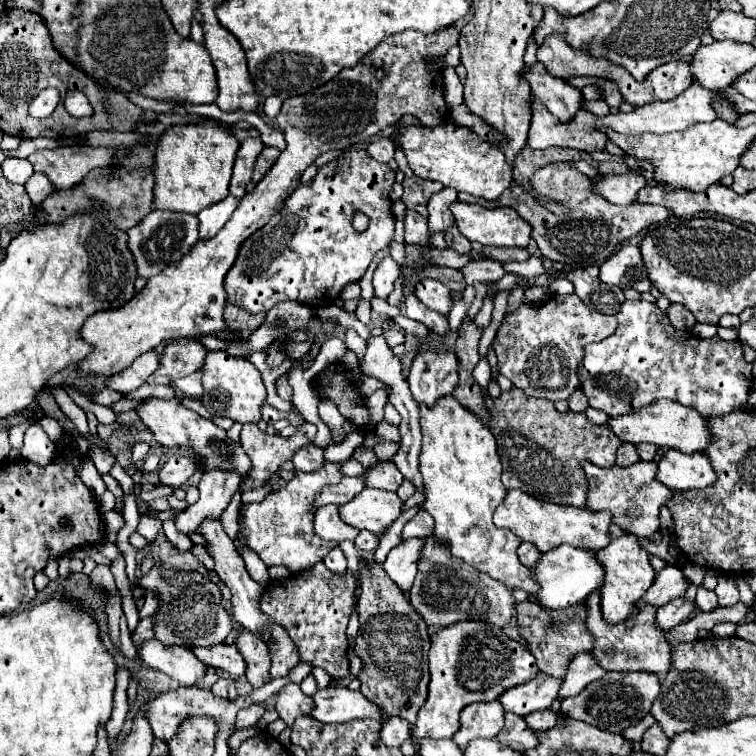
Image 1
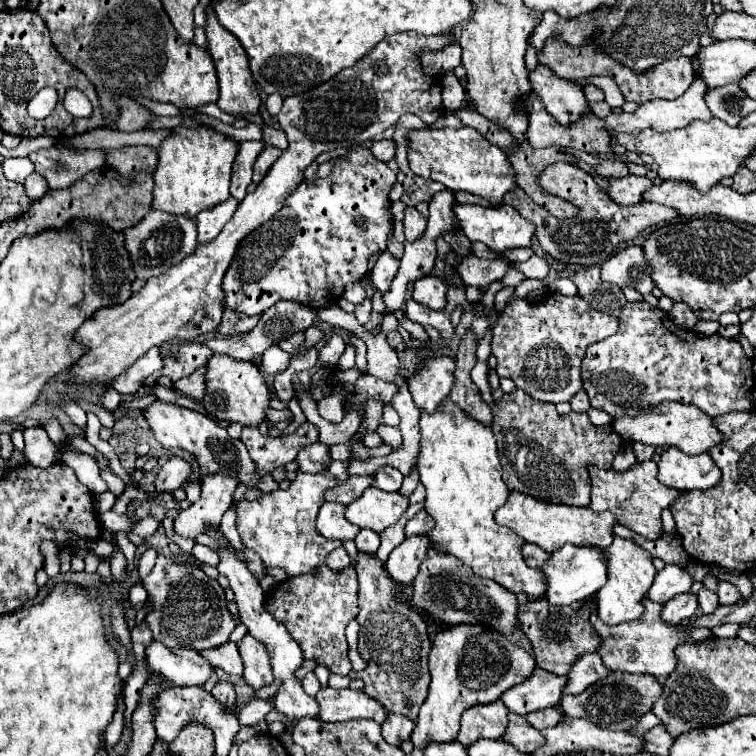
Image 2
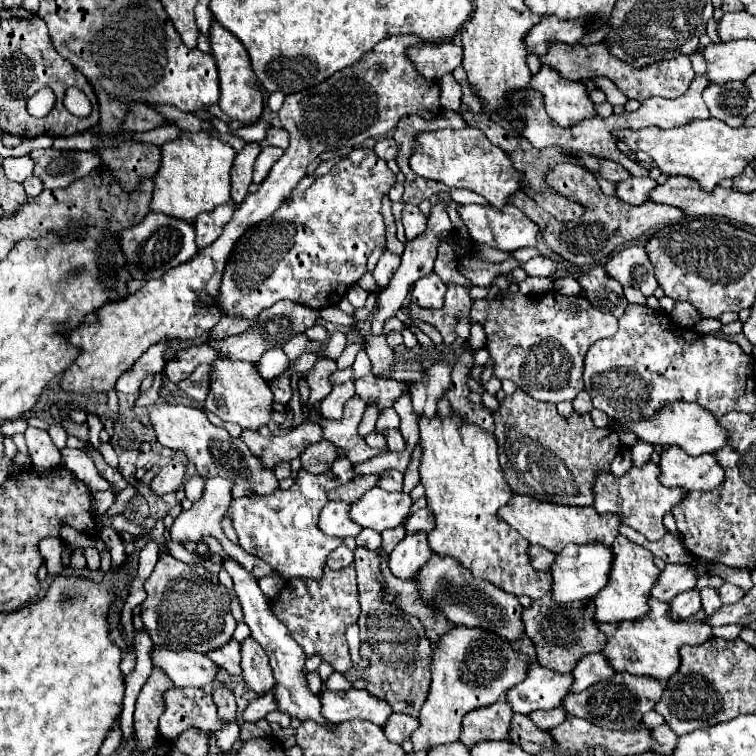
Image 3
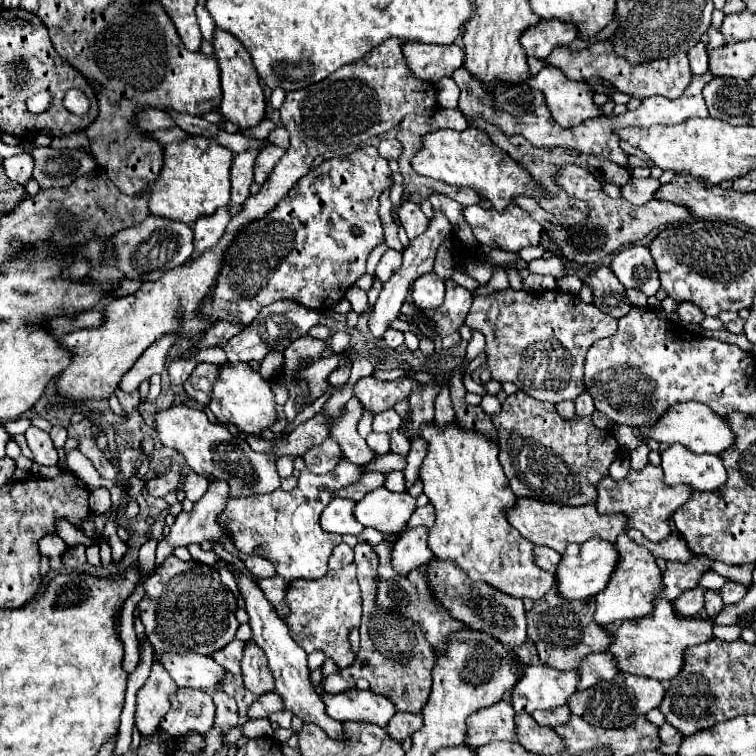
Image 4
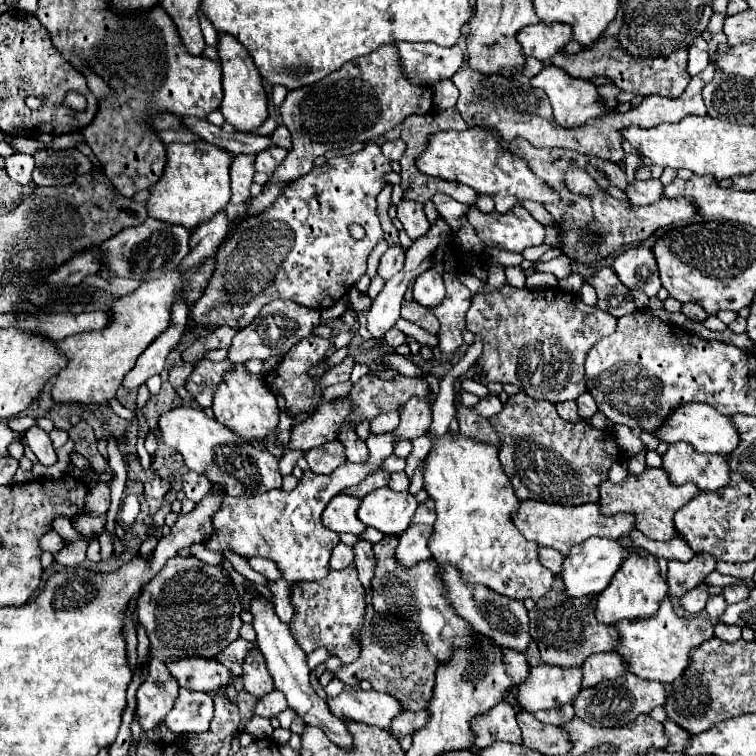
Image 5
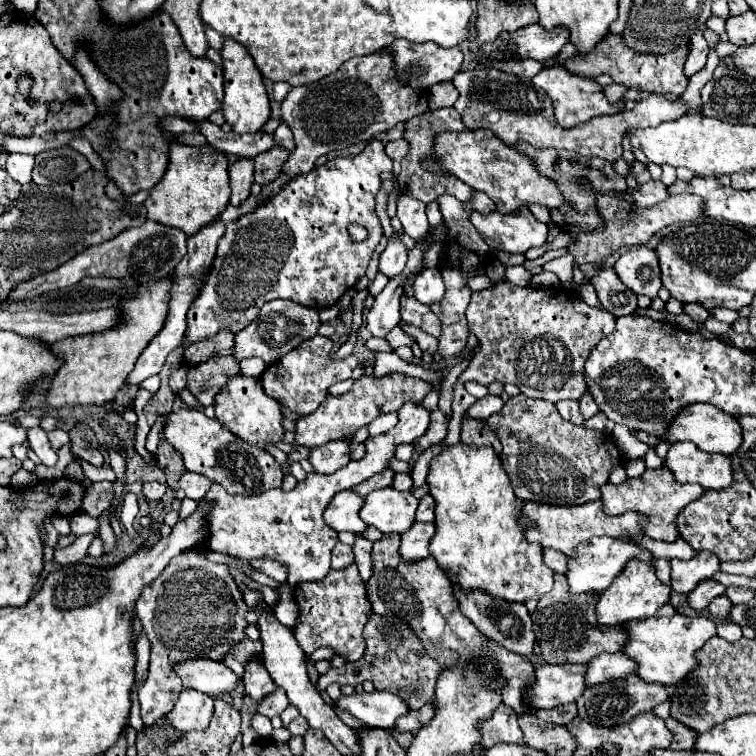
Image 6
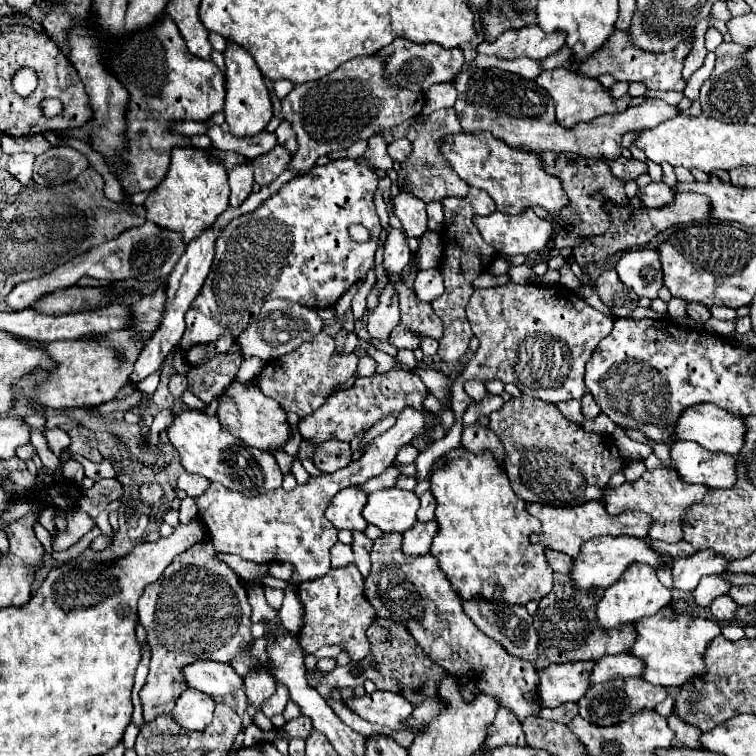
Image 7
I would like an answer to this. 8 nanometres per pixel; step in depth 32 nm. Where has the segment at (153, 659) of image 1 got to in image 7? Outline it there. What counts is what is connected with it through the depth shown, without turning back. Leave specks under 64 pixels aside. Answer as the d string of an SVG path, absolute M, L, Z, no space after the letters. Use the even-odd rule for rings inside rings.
M200 660L188 664L184 666L182 674L188 688L210 694L212 698L234 694L244 684L244 680L232 670L230 664L212 662L212 660Z

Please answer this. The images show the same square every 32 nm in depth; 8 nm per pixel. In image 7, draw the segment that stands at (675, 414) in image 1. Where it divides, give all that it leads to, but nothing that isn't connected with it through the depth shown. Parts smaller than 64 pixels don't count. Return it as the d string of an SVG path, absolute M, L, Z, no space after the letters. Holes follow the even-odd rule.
M696 404L684 410L684 414L680 414L680 422L676 422L674 426L674 440L692 440L710 452L724 452L736 456L744 446L744 432L746 426L742 416L734 416L716 404Z

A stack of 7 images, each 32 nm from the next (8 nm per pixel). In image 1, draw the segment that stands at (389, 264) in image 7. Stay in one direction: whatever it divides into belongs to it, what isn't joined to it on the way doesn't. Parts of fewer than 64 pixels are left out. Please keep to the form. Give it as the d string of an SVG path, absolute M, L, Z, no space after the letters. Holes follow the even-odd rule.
M392 256L384 258L378 266L378 270L374 272L374 296L386 300L388 294L394 290L394 282L398 280L400 276L400 268L398 264L392 260Z

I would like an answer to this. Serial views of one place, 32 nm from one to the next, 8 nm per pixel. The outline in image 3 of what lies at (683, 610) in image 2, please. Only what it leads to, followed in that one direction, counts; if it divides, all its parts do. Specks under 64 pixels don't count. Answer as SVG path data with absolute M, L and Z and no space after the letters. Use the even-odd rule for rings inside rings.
M688 590L684 594L678 594L672 602L668 602L668 616L672 620L688 620L700 610L700 594L698 590Z

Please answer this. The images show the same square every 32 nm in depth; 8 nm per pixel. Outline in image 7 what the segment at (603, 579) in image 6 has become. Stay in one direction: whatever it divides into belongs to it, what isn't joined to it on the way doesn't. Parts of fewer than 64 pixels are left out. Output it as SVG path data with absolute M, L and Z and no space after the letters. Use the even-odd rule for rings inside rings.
M598 536L598 538L592 538L592 540L584 542L584 546L580 546L580 554L572 562L572 570L570 570L572 586L576 590L608 588L608 586L612 586L622 576L622 572L632 562L642 562L642 564L648 564L652 568L658 568L658 564L666 562L666 558L656 554L644 542L644 538L634 538L634 536L616 536L616 538L614 536Z

